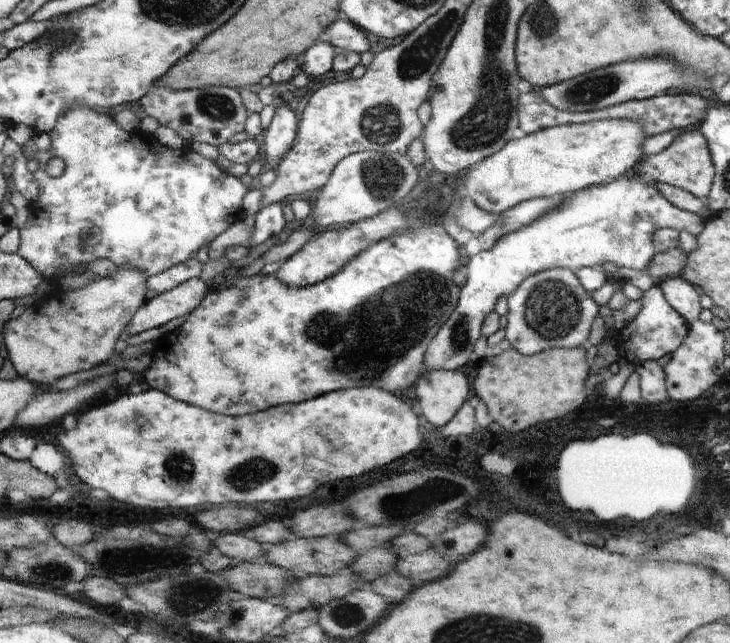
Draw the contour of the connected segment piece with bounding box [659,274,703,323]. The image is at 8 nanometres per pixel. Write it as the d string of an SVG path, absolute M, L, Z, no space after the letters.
M682 274L666 278L659 287L665 299L683 319L693 323L699 318L703 311L700 305L700 291L684 279Z

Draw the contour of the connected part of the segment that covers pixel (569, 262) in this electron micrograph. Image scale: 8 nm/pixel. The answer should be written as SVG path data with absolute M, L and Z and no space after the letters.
M634 173L572 193L560 209L550 211L537 222L506 233L490 250L471 257L465 266L467 281L461 287L457 308L425 352L428 370L465 370L476 363L474 343L482 335L481 327L486 316L494 311L498 298L513 295L530 275L553 268L576 272L580 267L598 267L606 262L611 262L614 267L646 270L656 258L652 240L656 230L688 231L697 237L705 230L704 223L704 217L670 204L650 181Z

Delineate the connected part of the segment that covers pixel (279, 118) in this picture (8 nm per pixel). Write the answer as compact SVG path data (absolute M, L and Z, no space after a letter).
M278 101L275 113L261 140L264 141L266 168L276 168L276 164L286 156L296 140L299 122L288 103Z

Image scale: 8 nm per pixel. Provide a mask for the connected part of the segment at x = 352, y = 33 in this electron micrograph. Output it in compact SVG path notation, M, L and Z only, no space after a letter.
M341 17L328 28L325 39L340 50L351 50L359 55L371 50L365 30L348 19Z

